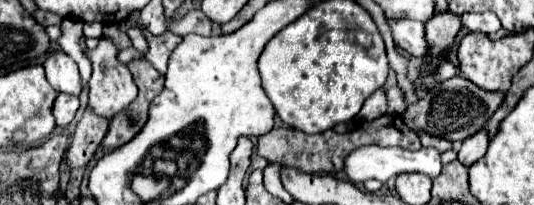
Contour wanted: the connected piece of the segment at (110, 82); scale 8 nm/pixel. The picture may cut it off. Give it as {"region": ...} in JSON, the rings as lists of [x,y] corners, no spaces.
{"region":[[[83,35],[80,39],[80,44],[84,48],[87,57],[91,59],[92,65],[92,75],[89,79],[89,107],[91,107],[91,111],[95,115],[107,117],[111,121],[117,113],[125,111],[131,105],[131,101],[137,97],[137,85],[133,83],[133,77],[131,77],[127,65],[117,61],[117,53],[119,51],[109,39],[101,37],[99,45],[93,50],[87,48],[85,41],[86,39]]]}

